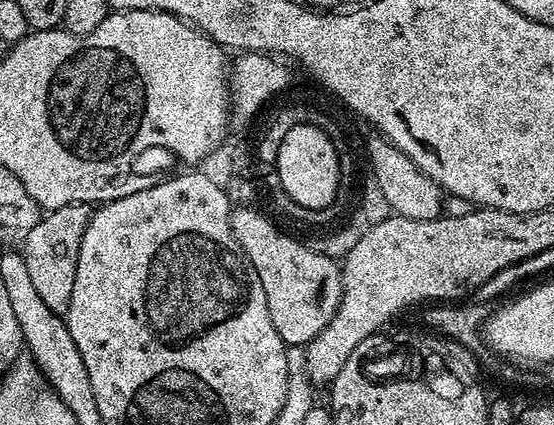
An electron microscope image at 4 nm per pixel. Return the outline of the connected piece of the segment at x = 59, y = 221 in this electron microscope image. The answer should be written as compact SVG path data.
M90 204L63 205L54 211L45 211L39 225L23 235L23 254L31 282L47 309L62 317L69 312L71 305L71 293L75 289L75 269L79 265L79 245L83 245L83 233L87 233L90 214Z

